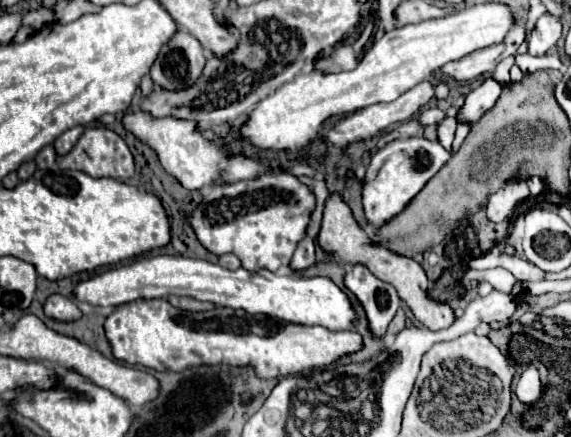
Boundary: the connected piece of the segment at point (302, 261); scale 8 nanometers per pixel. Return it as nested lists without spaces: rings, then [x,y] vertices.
[[[305,235],[299,241],[299,245],[297,245],[295,255],[293,255],[293,261],[291,261],[289,267],[293,271],[299,271],[299,269],[307,269],[313,263],[315,263],[315,243],[313,243],[313,239],[309,235]]]

